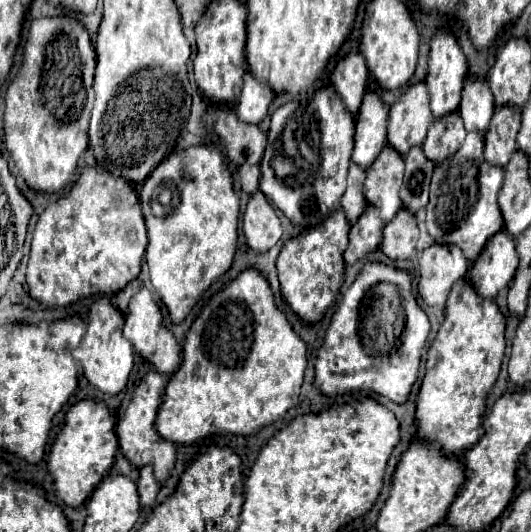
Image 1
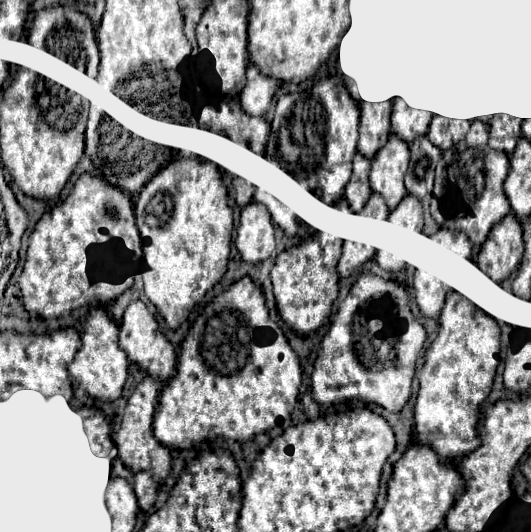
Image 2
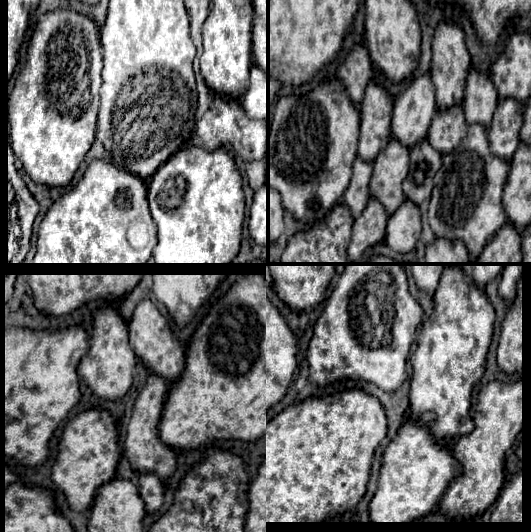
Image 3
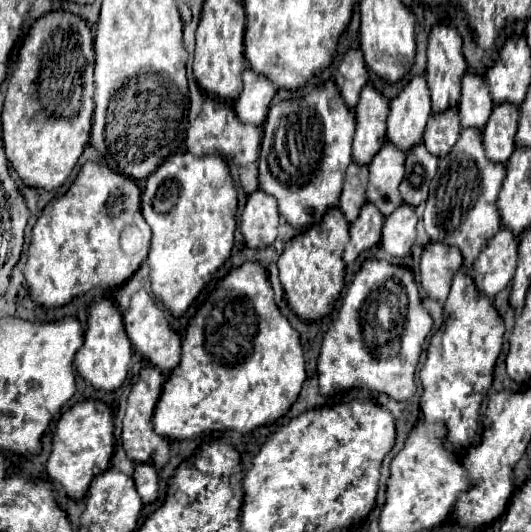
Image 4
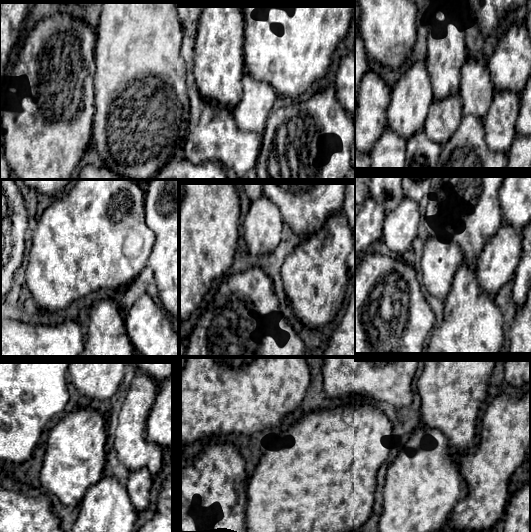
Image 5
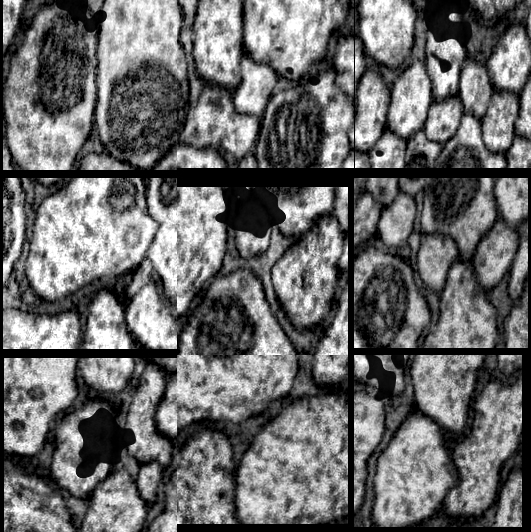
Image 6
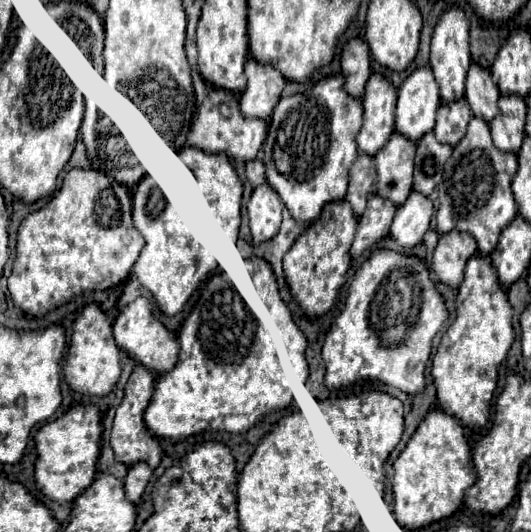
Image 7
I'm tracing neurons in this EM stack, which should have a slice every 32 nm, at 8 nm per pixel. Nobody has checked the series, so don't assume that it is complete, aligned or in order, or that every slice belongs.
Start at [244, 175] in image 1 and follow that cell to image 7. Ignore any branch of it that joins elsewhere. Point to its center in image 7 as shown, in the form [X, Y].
[255, 172]

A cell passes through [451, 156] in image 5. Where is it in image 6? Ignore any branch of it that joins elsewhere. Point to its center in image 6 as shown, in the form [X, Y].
[459, 202]

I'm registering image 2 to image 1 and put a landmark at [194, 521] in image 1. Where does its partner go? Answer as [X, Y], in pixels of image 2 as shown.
[192, 526]

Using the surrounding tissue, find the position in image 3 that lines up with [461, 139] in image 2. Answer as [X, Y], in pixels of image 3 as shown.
[460, 144]

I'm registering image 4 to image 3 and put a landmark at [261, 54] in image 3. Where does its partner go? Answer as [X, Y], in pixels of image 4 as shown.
[254, 58]

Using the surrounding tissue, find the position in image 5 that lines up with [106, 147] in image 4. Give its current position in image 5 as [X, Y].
[106, 151]

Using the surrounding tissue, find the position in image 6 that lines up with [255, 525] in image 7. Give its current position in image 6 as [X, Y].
[254, 514]

